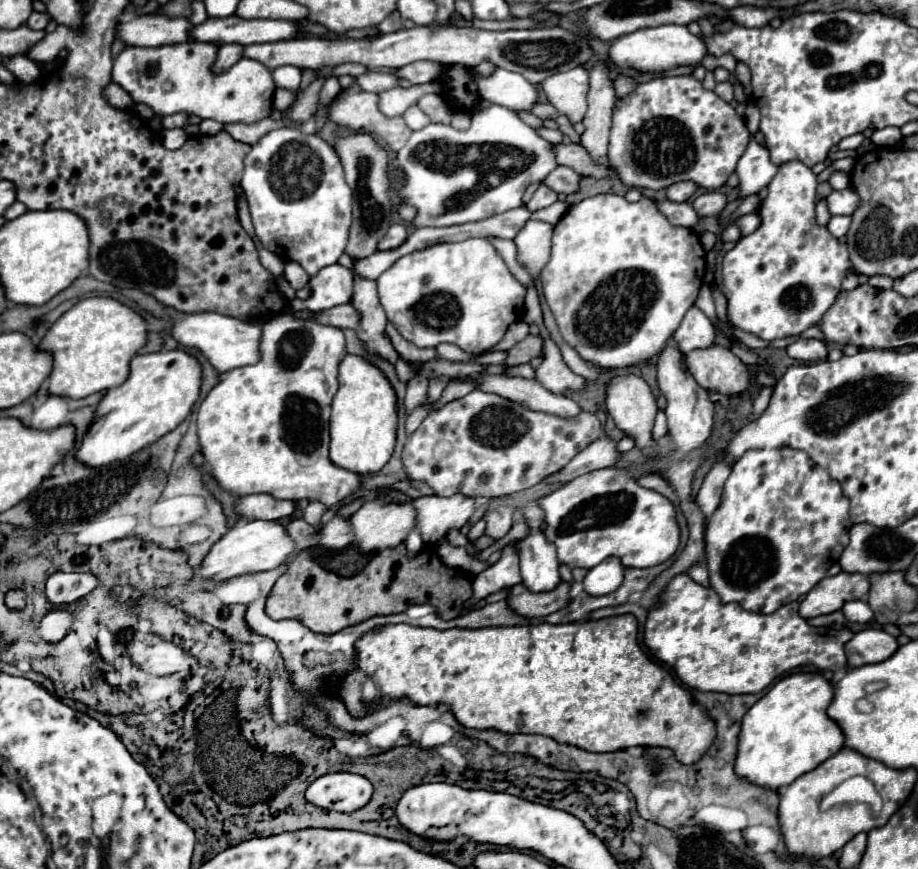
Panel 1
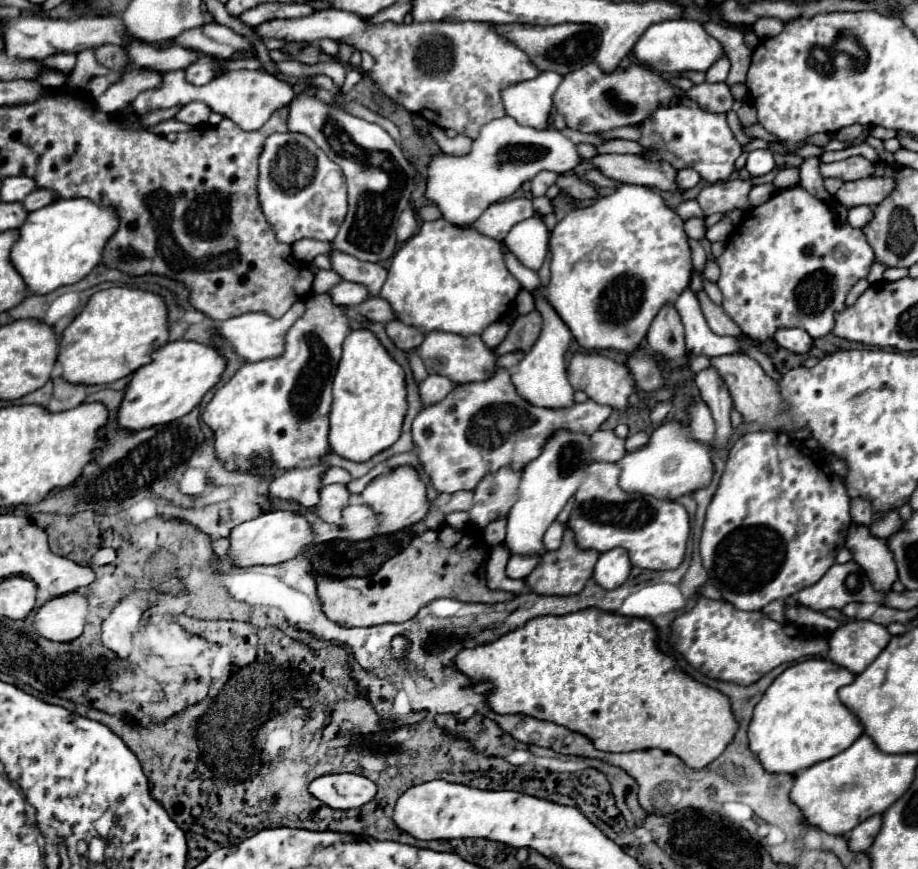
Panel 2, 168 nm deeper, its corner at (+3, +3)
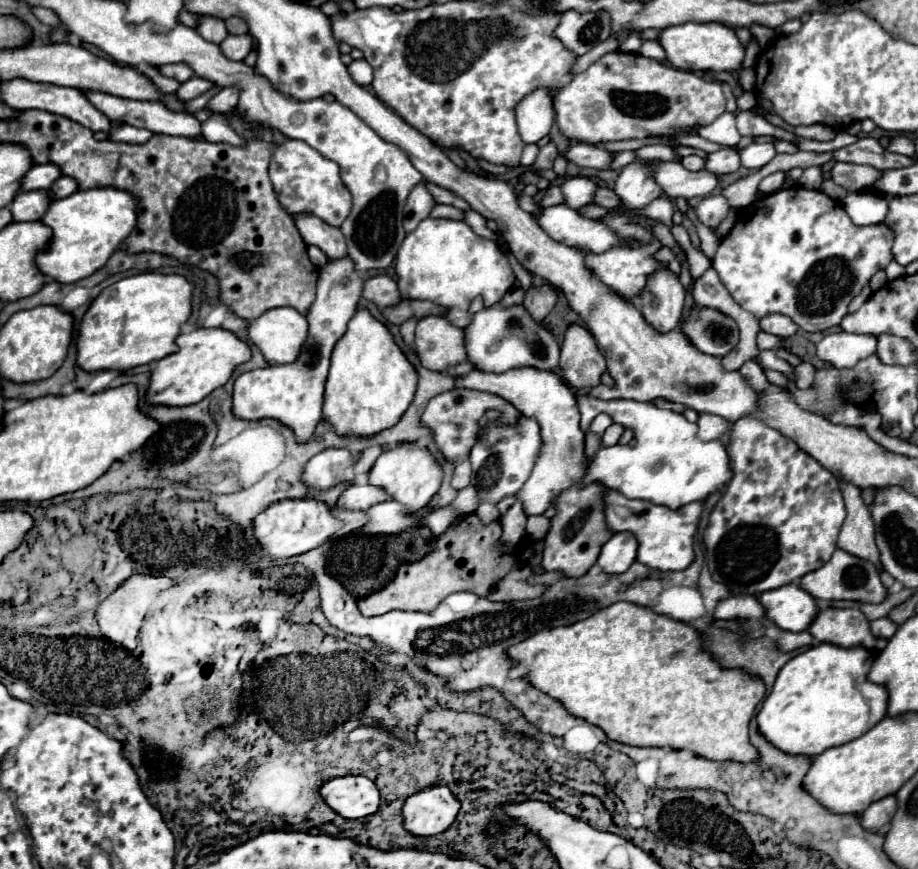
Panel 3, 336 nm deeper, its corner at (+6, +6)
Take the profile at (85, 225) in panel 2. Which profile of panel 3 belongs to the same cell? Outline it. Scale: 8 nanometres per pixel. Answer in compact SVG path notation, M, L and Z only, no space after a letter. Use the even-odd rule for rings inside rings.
M94 188L78 190L68 198L54 200L44 214L42 222L54 232L50 240L50 250L40 252L36 258L38 268L52 280L58 282L78 282L100 270L108 258L120 248L120 244L130 236L138 222L138 198L128 190L118 188Z

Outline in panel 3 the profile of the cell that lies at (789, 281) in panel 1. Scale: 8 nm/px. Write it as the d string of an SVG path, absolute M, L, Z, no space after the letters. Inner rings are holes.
M792 186L788 190L776 190L752 202L748 208L742 208L734 228L722 238L712 266L732 298L756 318L778 312L792 318L806 332L822 332L838 326L848 314L852 298L862 292L878 270L884 270L894 260L892 244L894 230L888 224L856 226L842 204L824 192Z

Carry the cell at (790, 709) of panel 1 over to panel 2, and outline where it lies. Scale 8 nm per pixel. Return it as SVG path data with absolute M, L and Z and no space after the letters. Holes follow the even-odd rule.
M805 659L787 667L765 691L763 699L755 705L751 723L747 727L749 749L759 759L767 773L789 773L795 775L819 761L825 761L843 749L847 749L861 733L863 727L859 719L839 701L837 691L843 685L849 685L855 679L851 671L843 671L843 667L835 667L835 663L825 659Z

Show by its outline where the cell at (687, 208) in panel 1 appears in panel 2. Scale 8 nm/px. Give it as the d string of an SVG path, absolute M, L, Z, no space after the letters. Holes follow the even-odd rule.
M695 199L679 203L677 209L675 209L675 213L677 213L683 221L687 221L687 219L691 219L691 217L703 217L703 211L701 211L701 207L699 207L699 203L697 203Z

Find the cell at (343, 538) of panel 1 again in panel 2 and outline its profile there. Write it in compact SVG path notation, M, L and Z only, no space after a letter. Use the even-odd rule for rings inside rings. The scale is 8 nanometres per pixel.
M349 505L341 517L341 539L369 539L375 535L375 513L363 505Z

